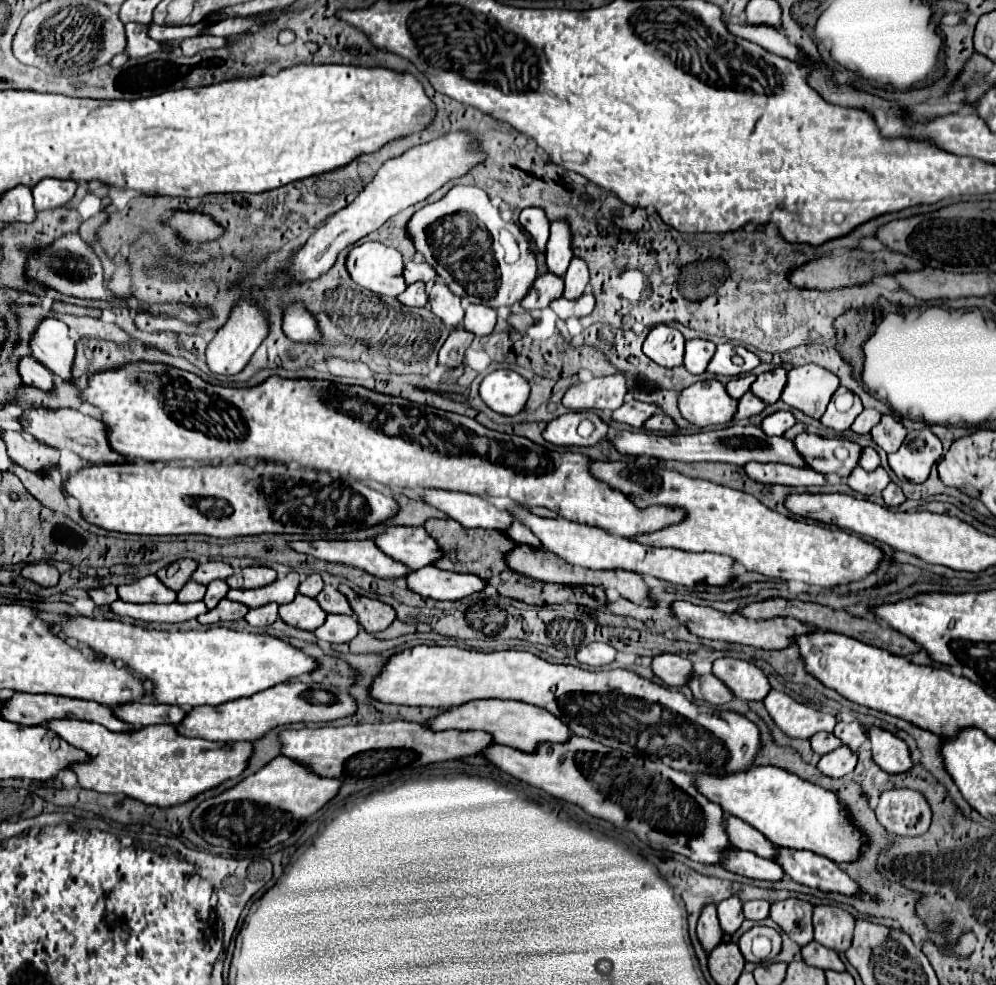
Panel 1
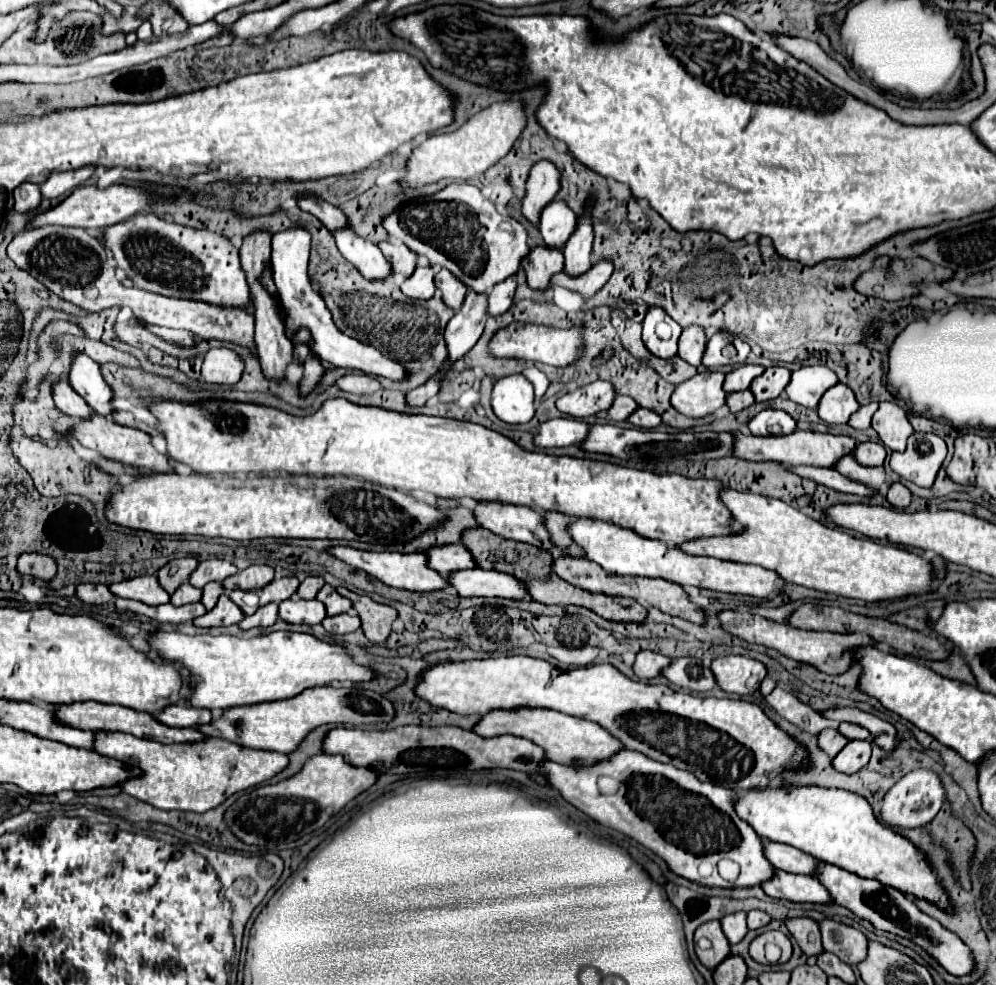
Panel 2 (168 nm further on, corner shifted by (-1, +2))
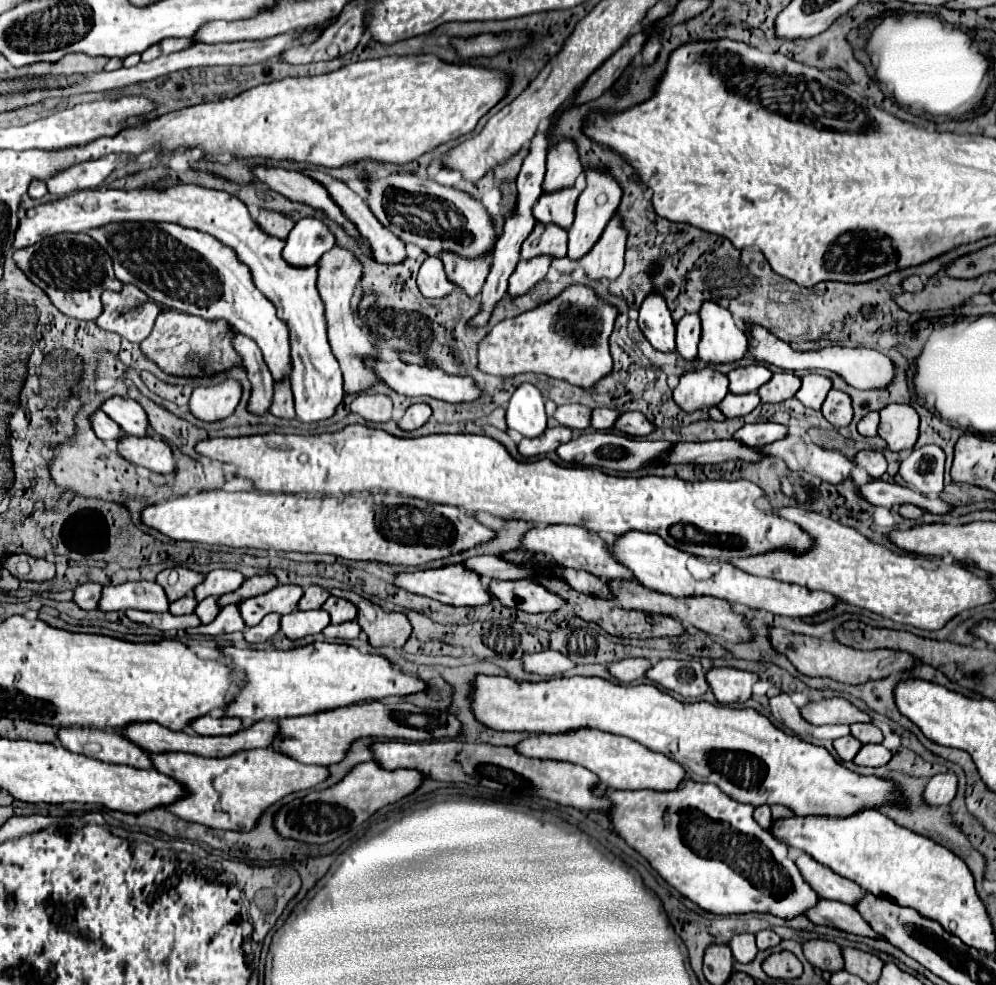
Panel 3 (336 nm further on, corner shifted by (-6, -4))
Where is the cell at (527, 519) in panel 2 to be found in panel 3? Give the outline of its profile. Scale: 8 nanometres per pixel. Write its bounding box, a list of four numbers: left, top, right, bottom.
[523,525,635,579]

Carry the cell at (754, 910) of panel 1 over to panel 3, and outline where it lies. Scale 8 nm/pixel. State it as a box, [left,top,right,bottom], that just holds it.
[757,931,781,951]

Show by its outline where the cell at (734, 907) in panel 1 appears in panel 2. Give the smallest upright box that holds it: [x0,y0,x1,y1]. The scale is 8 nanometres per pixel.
[722,911,748,945]

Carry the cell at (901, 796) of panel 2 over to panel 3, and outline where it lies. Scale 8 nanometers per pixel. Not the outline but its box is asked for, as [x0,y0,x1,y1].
[925,773,957,807]

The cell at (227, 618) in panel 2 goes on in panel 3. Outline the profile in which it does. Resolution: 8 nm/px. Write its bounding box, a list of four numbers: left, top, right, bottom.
[187,605,245,635]

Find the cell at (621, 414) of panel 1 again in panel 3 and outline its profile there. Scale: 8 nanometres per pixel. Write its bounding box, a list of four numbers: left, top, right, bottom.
[591,409,619,431]

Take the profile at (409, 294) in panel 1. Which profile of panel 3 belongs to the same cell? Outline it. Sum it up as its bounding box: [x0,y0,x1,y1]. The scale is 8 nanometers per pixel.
[419,257,455,297]

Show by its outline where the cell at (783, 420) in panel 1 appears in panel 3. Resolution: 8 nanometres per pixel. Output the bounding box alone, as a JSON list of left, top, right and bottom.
[733,423,787,447]

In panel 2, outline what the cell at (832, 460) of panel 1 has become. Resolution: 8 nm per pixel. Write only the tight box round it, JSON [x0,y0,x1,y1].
[734,431,856,467]

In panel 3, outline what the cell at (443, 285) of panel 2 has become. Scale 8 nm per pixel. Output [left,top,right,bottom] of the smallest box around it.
[441,251,493,297]

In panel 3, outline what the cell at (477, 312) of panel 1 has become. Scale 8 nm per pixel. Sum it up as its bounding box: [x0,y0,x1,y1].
[507,255,553,295]

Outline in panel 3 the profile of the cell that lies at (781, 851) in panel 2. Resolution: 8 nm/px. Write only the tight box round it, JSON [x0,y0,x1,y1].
[797,853,867,905]

